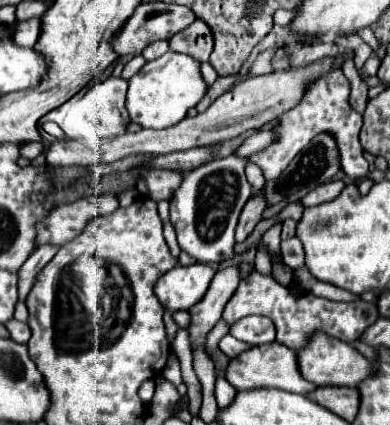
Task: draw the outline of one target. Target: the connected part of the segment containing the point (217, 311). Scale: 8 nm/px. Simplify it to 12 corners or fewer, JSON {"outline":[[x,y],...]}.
{"outline":[[236,267],[218,269],[202,303],[190,307],[190,349],[222,319],[240,283]]}

